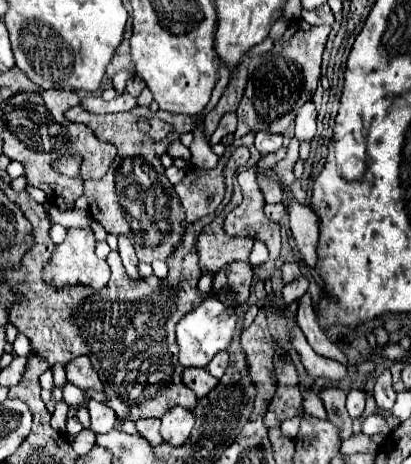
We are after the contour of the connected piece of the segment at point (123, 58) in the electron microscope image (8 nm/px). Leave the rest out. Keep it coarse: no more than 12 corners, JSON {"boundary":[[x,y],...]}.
{"boundary":[[132,29],[123,35],[111,63],[107,65],[107,77],[111,79],[117,69],[129,67],[129,46]]}

